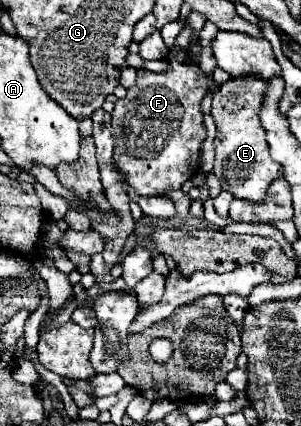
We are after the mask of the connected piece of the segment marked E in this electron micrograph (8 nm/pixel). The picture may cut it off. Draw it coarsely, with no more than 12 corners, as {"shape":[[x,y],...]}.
{"shape":[[229,79],[213,95],[213,173],[261,201],[283,167],[259,119],[267,79]]}

